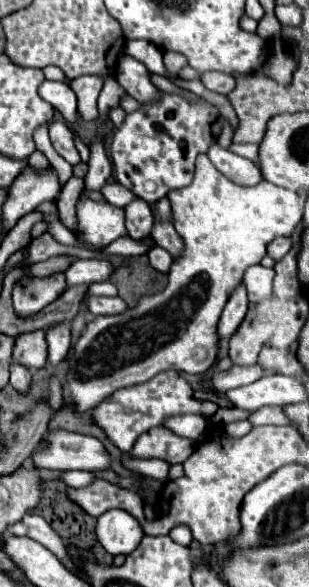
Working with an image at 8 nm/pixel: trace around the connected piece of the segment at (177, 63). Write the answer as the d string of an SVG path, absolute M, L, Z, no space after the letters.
M164 52L164 66L168 72L180 72L186 66L186 58L178 52Z

